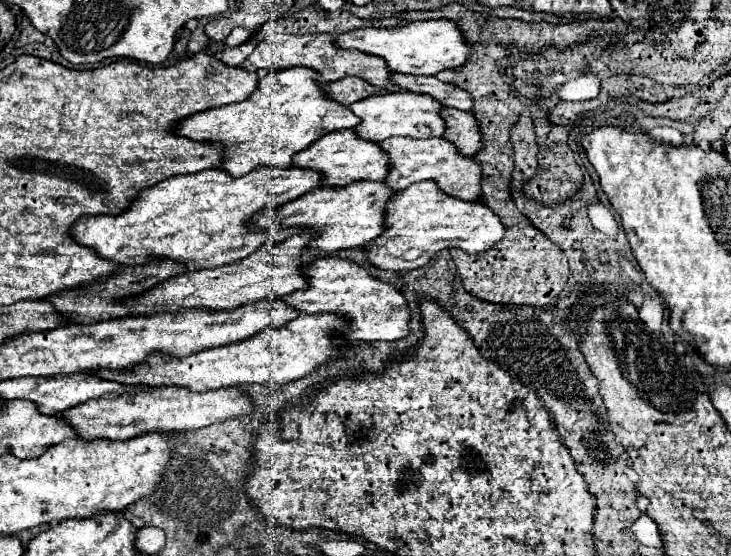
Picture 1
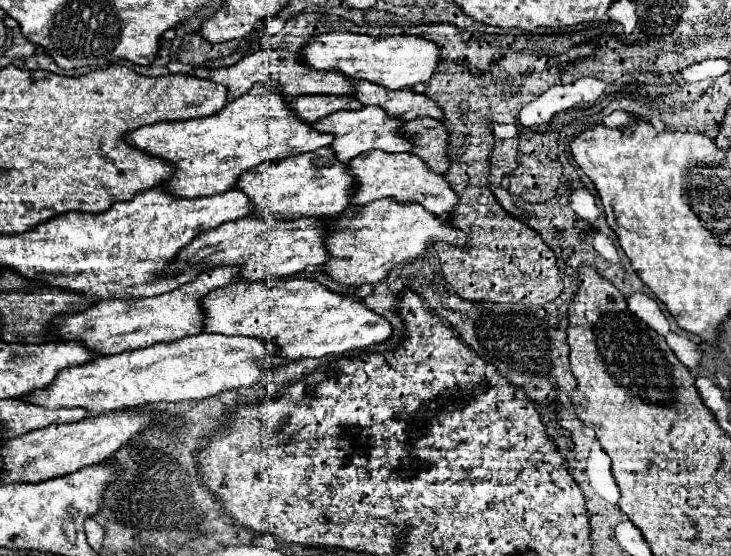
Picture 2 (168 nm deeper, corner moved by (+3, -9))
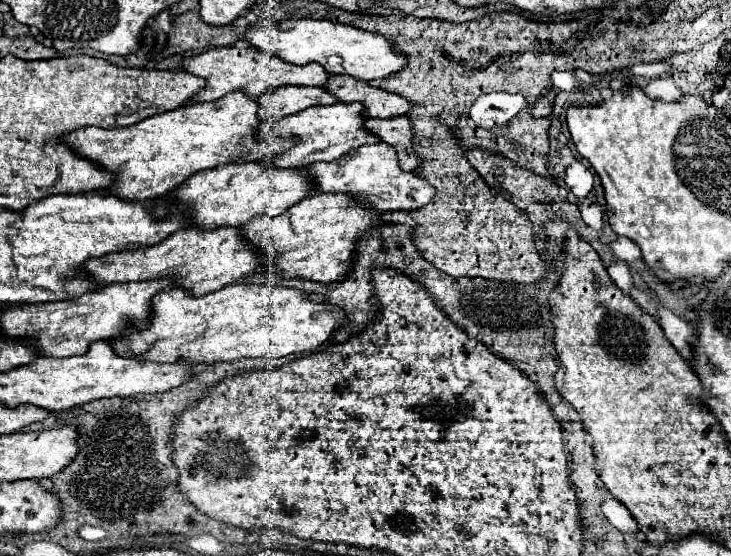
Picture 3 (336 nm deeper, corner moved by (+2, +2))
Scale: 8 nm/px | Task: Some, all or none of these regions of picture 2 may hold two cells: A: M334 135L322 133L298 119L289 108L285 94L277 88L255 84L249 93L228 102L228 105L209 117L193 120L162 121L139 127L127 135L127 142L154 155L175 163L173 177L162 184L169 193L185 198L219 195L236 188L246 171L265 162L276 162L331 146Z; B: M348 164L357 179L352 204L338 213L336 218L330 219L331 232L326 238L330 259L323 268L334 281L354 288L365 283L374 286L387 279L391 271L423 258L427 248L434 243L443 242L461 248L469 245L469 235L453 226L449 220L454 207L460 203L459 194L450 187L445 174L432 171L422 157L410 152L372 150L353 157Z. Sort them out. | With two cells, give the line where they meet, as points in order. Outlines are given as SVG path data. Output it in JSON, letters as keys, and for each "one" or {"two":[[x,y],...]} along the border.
{"A":"one","B":{"two":[[352,204],[365,204],[392,197],[401,202],[418,202],[430,212],[448,217]]}}

